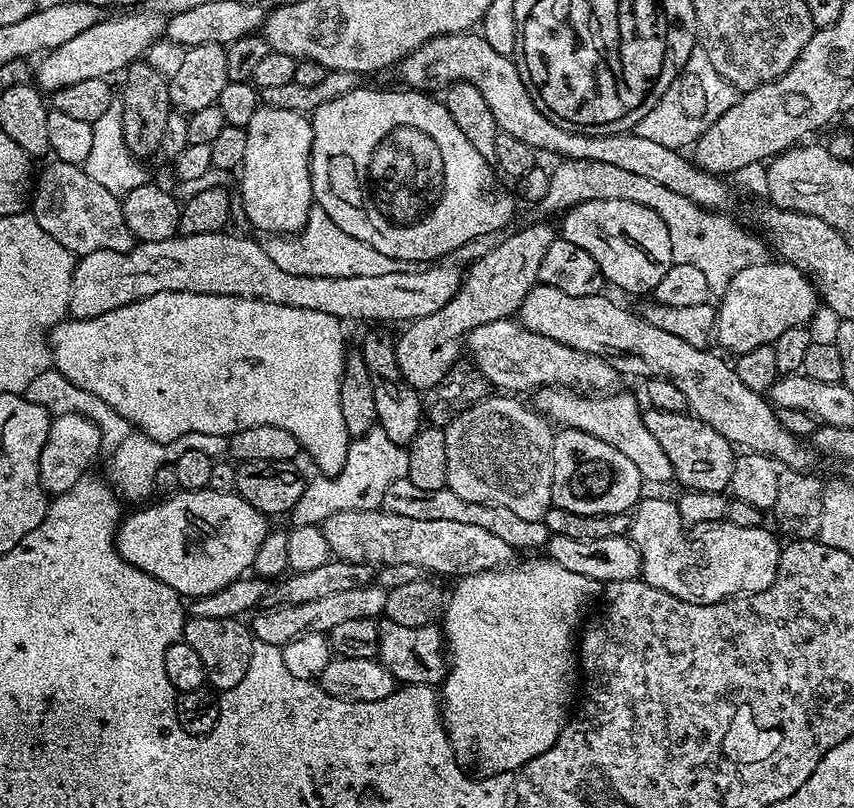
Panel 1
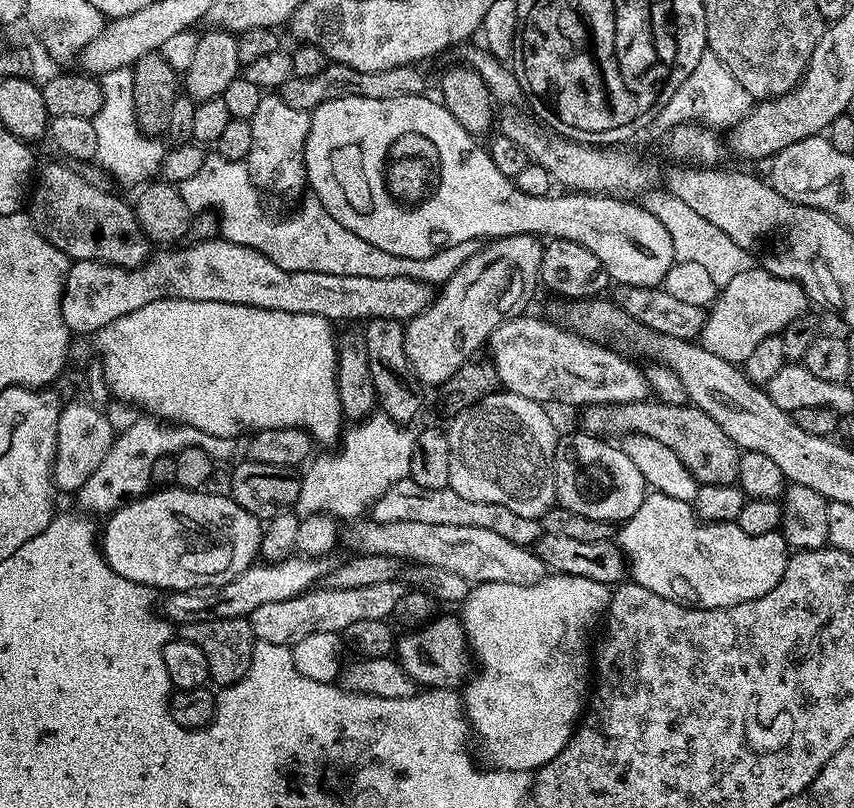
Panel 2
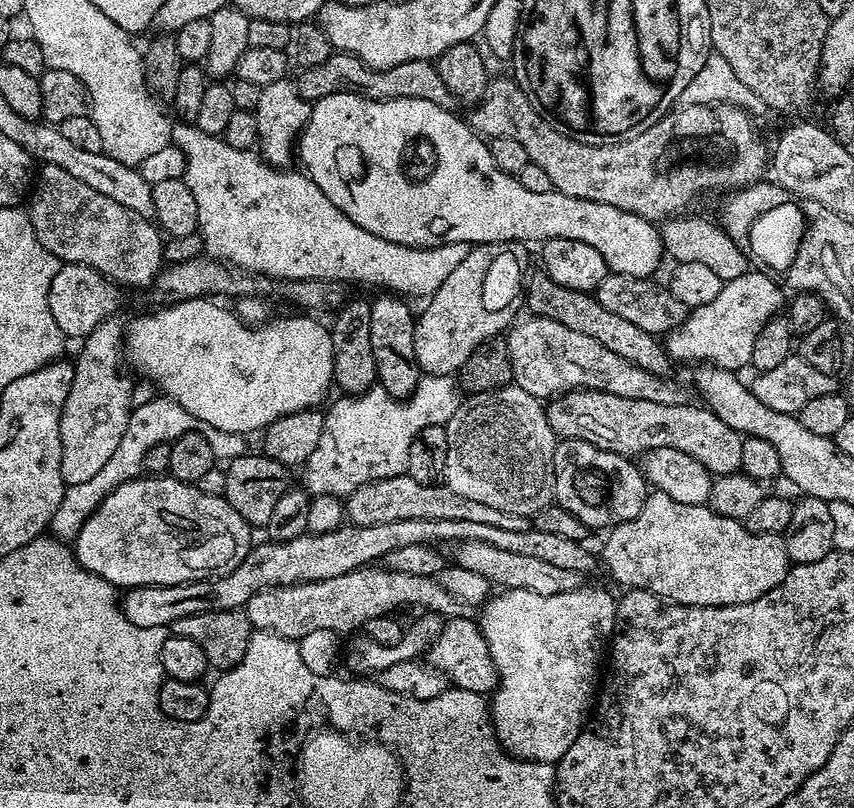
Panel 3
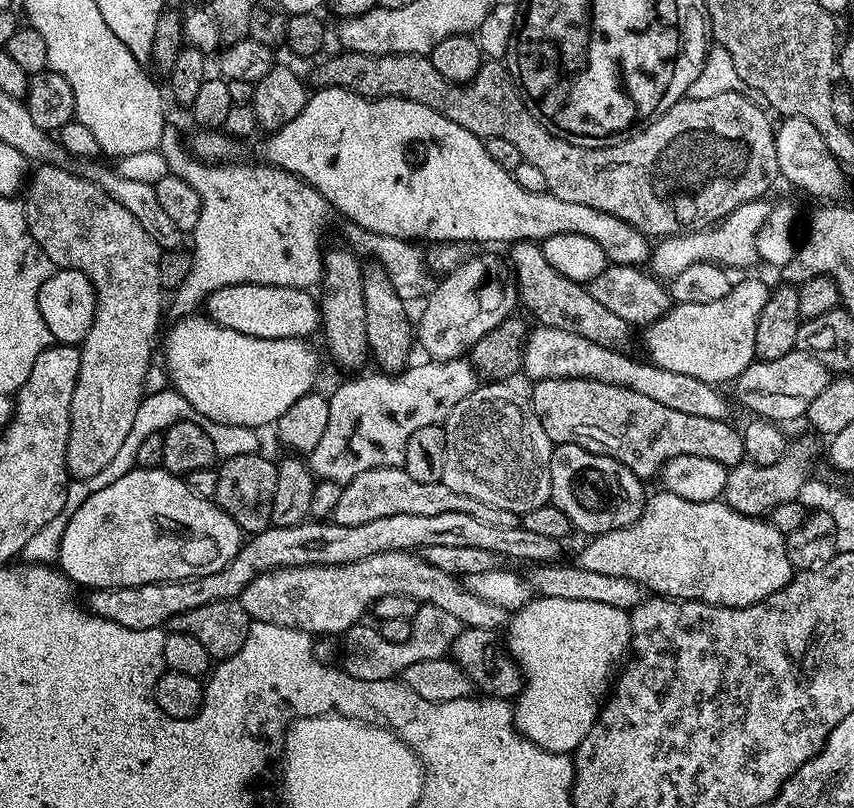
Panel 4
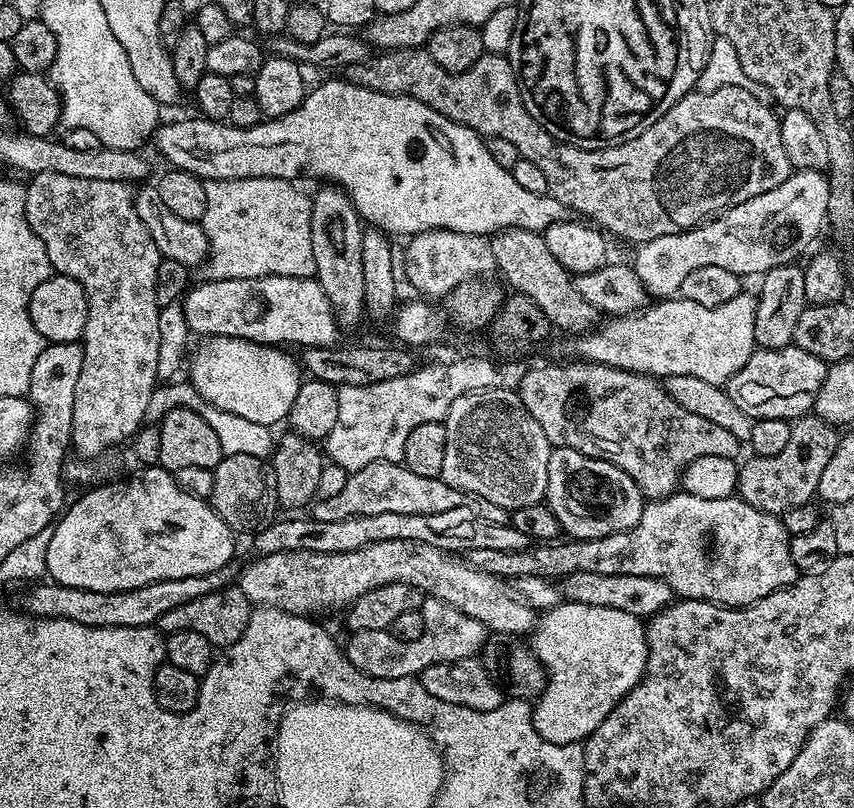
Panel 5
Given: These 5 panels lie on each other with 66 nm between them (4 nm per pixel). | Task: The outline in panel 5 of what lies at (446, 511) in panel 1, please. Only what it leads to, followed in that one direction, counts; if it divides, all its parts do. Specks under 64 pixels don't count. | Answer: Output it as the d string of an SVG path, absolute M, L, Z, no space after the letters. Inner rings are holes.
M374 462L351 473L346 486L342 486L342 491L334 494L334 498L316 500L311 505L310 516L318 522L338 522L342 518L366 514L443 514L446 510L459 508L478 514L478 518L486 522L507 524L510 520L509 509L494 506L494 502L486 502L486 498L478 494L458 490L439 476L422 478L422 474L414 474L414 470L404 467L403 463L390 462Z

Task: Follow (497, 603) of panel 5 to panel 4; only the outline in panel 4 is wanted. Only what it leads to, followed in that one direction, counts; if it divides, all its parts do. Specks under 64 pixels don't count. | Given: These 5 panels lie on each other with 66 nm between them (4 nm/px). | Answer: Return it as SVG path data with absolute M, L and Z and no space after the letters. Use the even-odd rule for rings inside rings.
M411 552L370 554L368 558L359 562L344 563L338 567L313 564L310 567L276 568L274 571L257 575L238 599L254 622L264 621L272 625L286 626L288 629L300 629L311 636L318 636L318 634L337 634L338 636L359 623L367 611L369 613L378 601L390 594L414 598L417 605L442 606L442 610L446 614L454 614L454 618L458 618L458 622L464 628L500 630L506 624L505 609L490 602L482 602L482 598L478 598L478 594L465 588L457 577L438 570L438 566L430 566L430 562L426 562L423 555Z

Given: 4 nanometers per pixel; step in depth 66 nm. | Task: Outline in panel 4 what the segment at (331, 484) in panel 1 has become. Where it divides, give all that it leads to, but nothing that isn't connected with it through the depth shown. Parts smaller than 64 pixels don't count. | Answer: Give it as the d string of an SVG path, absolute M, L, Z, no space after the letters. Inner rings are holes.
M429 359L424 363L428 364L413 363L399 374L360 376L357 380L348 380L345 384L338 385L330 392L330 419L326 421L326 430L322 433L318 446L314 446L314 450L306 456L313 476L343 486L348 481L358 478L358 474L366 474L366 470L401 467L406 458L406 442L410 442L412 430L420 429L423 424L443 424L454 410L454 406L462 402L462 398L466 398L478 386L476 372L467 359Z

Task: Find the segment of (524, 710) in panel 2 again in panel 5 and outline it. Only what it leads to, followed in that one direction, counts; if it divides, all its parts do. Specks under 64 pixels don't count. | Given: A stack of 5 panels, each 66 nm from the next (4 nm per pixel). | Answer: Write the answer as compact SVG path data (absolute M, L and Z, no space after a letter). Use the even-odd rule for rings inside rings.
M561 602L537 619L530 636L530 647L548 672L548 684L535 701L532 721L534 730L538 730L546 742L580 744L587 740L598 726L602 726L602 722L606 722L606 714L610 714L610 710L614 710L618 702L634 690L646 670L648 647L645 627L645 621L634 614L610 610L610 606L582 606L571 602Z

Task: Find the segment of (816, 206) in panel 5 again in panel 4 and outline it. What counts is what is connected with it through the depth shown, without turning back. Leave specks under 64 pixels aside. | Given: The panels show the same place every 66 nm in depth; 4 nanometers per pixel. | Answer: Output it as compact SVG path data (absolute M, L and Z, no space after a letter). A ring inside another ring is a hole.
M767 199L747 200L738 206L723 220L711 226L700 226L695 230L685 230L675 236L666 236L655 241L650 252L650 271L661 281L670 282L686 266L694 266L694 262L710 262L719 264L729 270L748 268L760 260L756 239L763 224L773 210Z

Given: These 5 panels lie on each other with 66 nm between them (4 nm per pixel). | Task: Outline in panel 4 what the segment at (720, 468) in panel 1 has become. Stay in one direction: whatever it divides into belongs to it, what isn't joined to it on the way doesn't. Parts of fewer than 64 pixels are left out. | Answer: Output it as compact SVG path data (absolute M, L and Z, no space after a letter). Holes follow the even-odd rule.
M550 378L538 380L531 385L530 403L538 422L542 422L542 430L552 439L553 445L577 444L591 452L614 458L641 478L655 477L665 462L670 458L678 458L682 454L698 454L706 458L714 458L714 462L722 462L728 469L745 463L744 437L741 429L731 428L729 421L702 418L697 415L684 414L672 410L635 393L626 386L610 385L606 382L594 381L590 378Z

